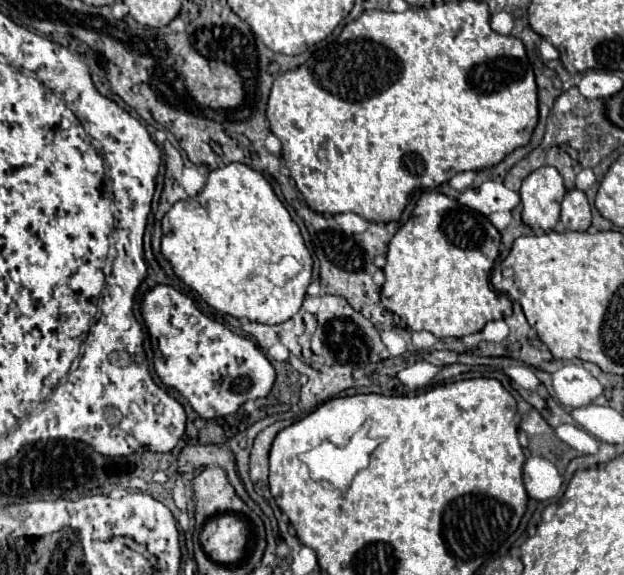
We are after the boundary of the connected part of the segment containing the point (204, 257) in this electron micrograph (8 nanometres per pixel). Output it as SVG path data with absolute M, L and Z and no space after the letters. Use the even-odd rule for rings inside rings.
M230 163L214 169L208 175L206 187L186 201L176 203L162 221L162 255L170 261L174 273L192 287L210 307L224 311L232 317L248 317L250 321L264 325L278 325L298 313L302 297L312 279L312 257L300 235L300 227L294 223L282 201L274 195L270 183L254 169L242 163ZM284 255L296 257L304 267L302 275L288 279L282 287L268 281L268 265L278 263Z

